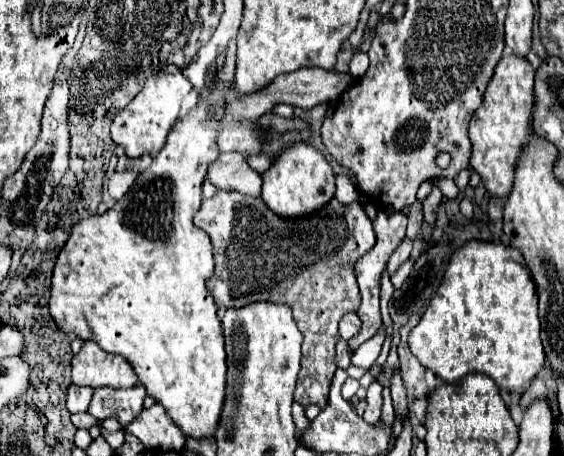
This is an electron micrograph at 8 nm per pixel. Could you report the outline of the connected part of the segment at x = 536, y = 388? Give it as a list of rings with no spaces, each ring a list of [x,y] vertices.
[[[535,380],[531,382],[531,386],[523,392],[523,398],[521,398],[521,410],[525,410],[535,398],[539,396],[547,396],[547,386],[541,382],[541,380]]]

